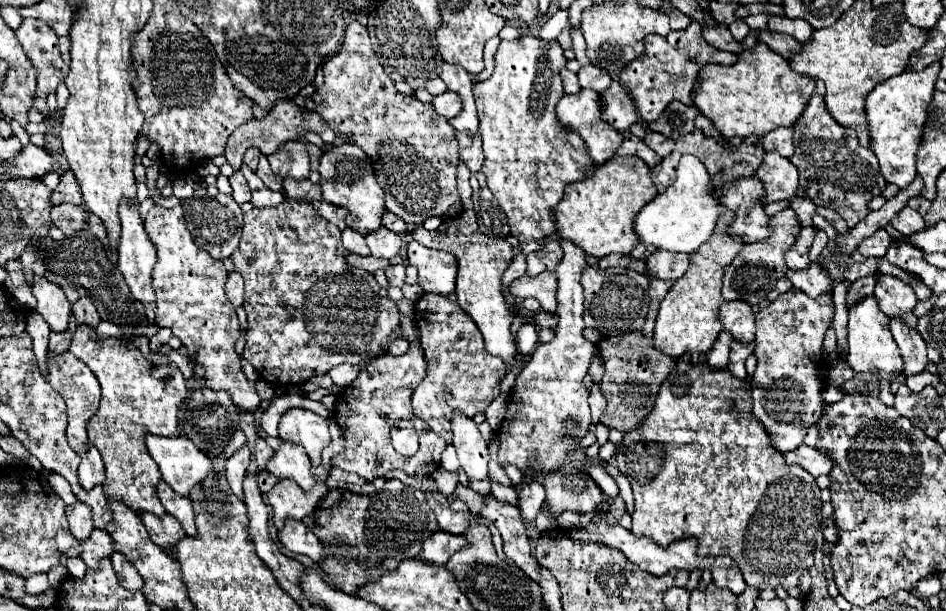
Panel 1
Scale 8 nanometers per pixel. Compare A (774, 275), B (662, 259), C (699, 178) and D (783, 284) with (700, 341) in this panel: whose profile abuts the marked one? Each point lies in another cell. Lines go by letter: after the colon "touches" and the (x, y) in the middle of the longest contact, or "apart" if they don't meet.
A: touches (725, 270)
B: touches (686, 269)
C: touches (704, 243)
D: apart

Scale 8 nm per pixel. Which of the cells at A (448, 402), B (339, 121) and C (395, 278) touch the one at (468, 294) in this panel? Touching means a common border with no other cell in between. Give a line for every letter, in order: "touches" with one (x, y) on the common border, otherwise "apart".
A: touches (480, 332)
B: touches (456, 183)
C: apart

